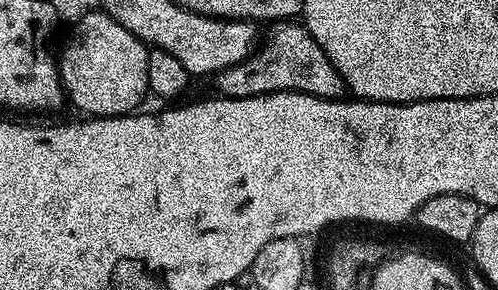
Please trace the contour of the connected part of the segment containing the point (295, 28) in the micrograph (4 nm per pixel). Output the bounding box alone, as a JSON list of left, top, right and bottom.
[217,19,347,99]

